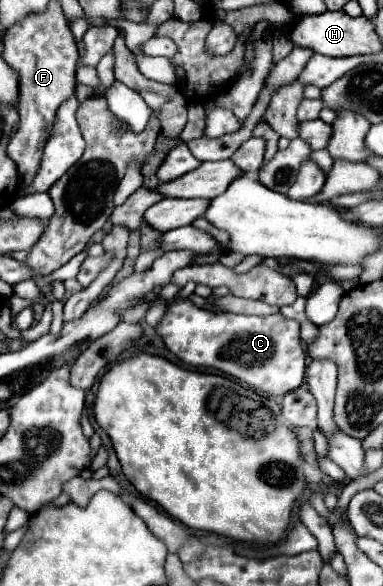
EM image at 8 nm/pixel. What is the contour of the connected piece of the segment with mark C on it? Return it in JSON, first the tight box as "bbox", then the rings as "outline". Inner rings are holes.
{"bbox":[157,300,305,396],"outline":[[[181,300],[163,316],[157,334],[185,364],[215,368],[265,394],[283,396],[301,386],[305,376],[305,348],[299,338],[299,322],[281,314],[243,316],[233,312],[209,312]]]}

